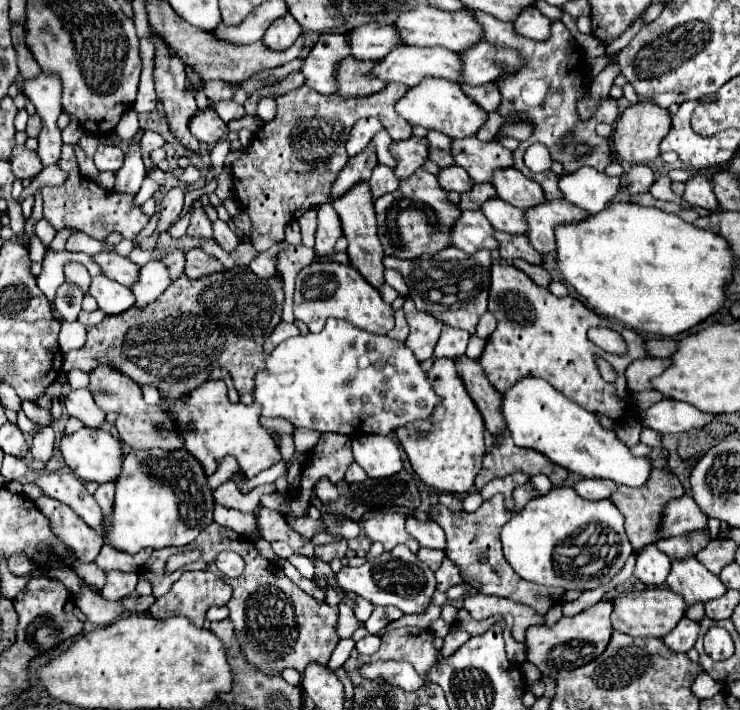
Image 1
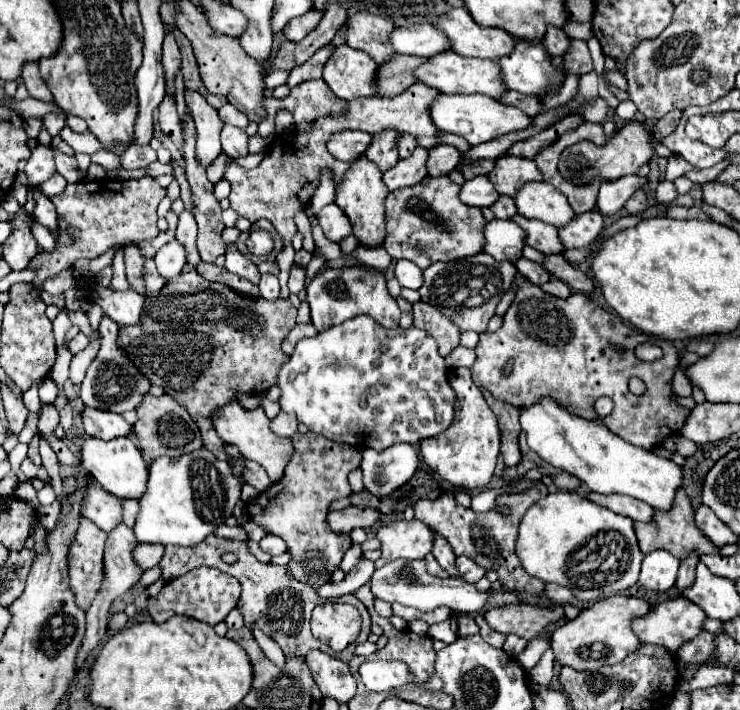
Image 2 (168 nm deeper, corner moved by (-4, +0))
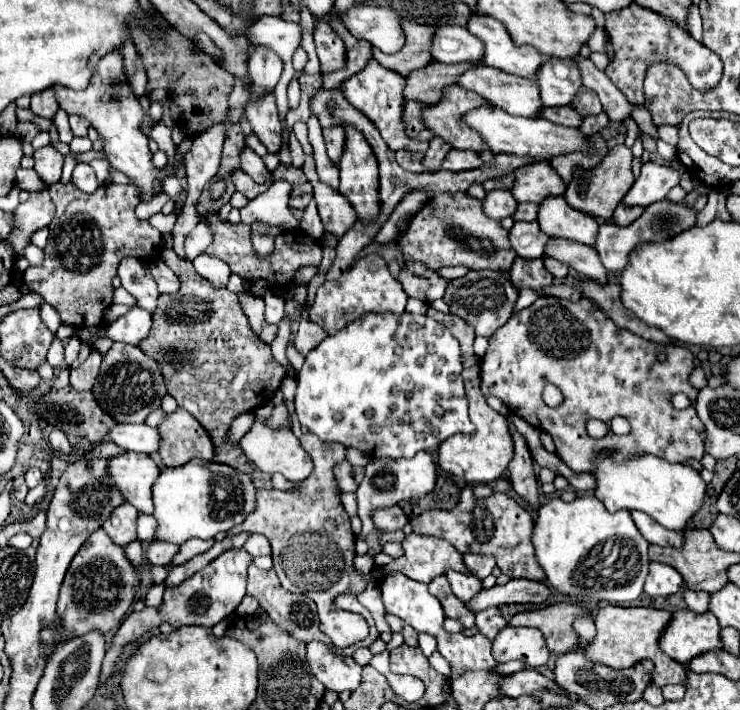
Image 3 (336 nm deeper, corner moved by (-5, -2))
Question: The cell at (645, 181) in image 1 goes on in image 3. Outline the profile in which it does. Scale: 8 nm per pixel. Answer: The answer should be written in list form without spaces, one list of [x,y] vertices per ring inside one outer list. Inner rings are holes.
[[[619,205],[619,207],[615,209],[613,219],[615,219],[615,223],[619,223],[619,225],[631,225],[631,221],[635,221],[637,217],[641,217],[641,213],[643,213],[643,207]]]

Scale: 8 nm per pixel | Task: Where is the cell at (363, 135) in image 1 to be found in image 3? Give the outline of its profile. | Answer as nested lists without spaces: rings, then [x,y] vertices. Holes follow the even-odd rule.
[[[341,127],[323,129],[323,137],[325,137],[325,145],[327,145],[327,155],[331,157],[331,161],[341,159],[343,145],[345,145],[345,131]]]

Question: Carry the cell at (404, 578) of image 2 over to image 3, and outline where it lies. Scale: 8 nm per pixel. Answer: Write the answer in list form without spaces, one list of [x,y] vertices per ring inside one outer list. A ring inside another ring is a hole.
[[[511,579],[505,585],[495,585],[493,589],[483,589],[477,597],[467,603],[467,609],[477,613],[493,605],[505,603],[525,603],[525,605],[543,605],[549,599],[551,591],[547,583],[527,581],[527,579]]]

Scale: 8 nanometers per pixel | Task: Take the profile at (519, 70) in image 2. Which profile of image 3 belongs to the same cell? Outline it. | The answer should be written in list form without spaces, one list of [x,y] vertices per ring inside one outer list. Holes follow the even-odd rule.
[[[547,59],[537,73],[537,85],[541,89],[541,99],[547,107],[569,105],[577,97],[577,91],[583,85],[581,71],[577,67],[577,61],[567,59],[567,79],[559,79],[555,75],[553,63],[555,59]]]

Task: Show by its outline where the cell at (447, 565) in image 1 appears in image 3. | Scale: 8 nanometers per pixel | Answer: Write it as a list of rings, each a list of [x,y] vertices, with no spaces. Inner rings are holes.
[[[467,553],[467,555],[463,555],[463,561],[465,561],[467,569],[479,579],[485,579],[487,575],[491,575],[491,569],[495,567],[495,559],[491,555]]]

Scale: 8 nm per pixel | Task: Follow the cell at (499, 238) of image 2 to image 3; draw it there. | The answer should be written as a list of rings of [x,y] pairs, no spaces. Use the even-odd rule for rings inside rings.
[[[517,221],[509,233],[509,239],[511,247],[517,251],[519,257],[533,259],[543,255],[549,235],[539,229],[537,221]]]

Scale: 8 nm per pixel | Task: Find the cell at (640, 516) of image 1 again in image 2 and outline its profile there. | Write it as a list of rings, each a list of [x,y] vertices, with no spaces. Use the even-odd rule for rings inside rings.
[[[678,489],[678,495],[674,497],[674,507],[670,511],[654,511],[654,519],[650,523],[634,523],[634,531],[636,531],[642,553],[650,553],[654,549],[666,549],[674,557],[684,559],[690,551],[696,551],[698,555],[718,551],[716,545],[708,537],[704,537],[704,533],[696,527],[692,517],[692,505],[684,489]]]

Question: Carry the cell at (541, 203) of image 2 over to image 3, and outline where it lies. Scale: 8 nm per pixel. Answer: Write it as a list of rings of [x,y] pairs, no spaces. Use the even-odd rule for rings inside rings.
[[[547,197],[539,205],[539,225],[549,237],[559,237],[583,245],[595,245],[599,223],[571,207],[563,197]]]

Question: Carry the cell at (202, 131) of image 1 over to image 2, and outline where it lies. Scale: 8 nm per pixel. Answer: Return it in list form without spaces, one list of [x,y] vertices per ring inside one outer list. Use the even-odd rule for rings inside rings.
[[[224,125],[220,141],[224,145],[226,155],[230,155],[230,157],[248,155],[248,135],[242,129],[238,129],[234,125]]]

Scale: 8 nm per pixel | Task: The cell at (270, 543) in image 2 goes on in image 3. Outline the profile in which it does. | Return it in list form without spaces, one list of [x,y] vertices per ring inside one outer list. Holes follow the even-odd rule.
[[[249,535],[249,539],[245,541],[243,549],[247,553],[251,553],[253,557],[257,557],[257,555],[269,555],[271,545],[269,545],[269,541],[263,535]]]

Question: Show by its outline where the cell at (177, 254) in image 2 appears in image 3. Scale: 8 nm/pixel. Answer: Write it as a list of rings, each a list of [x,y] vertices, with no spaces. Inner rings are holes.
[[[205,219],[199,221],[199,225],[187,235],[185,239],[185,253],[187,253],[187,259],[193,261],[197,255],[201,255],[209,245],[211,245],[211,239],[213,239],[213,233],[211,233],[211,227],[207,225]]]

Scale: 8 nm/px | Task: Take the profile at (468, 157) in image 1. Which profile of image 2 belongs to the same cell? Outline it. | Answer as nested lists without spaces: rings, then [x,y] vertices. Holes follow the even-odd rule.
[[[502,155],[496,159],[494,169],[486,175],[502,195],[514,195],[516,189],[526,181],[542,181],[542,175],[532,159]]]

